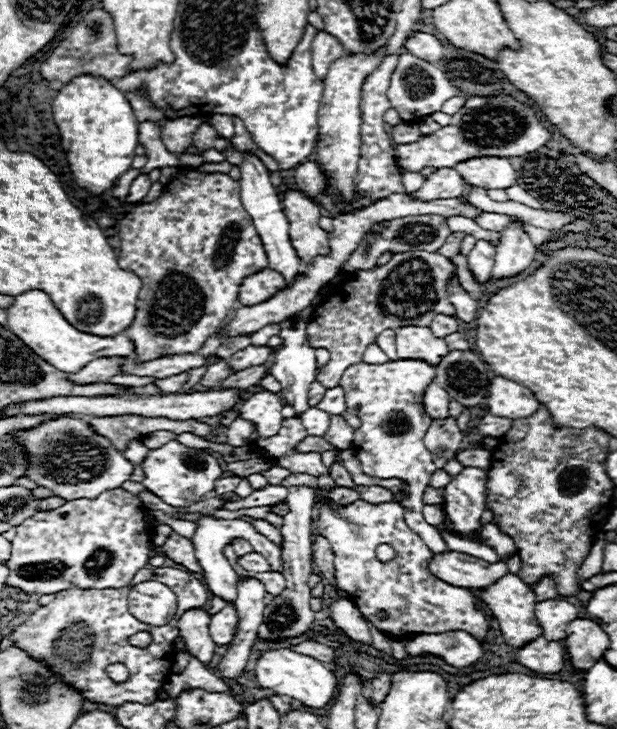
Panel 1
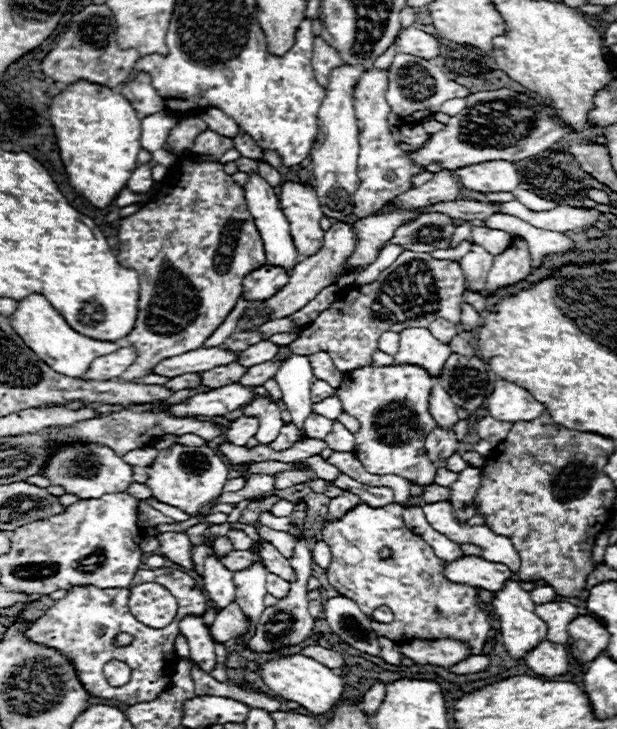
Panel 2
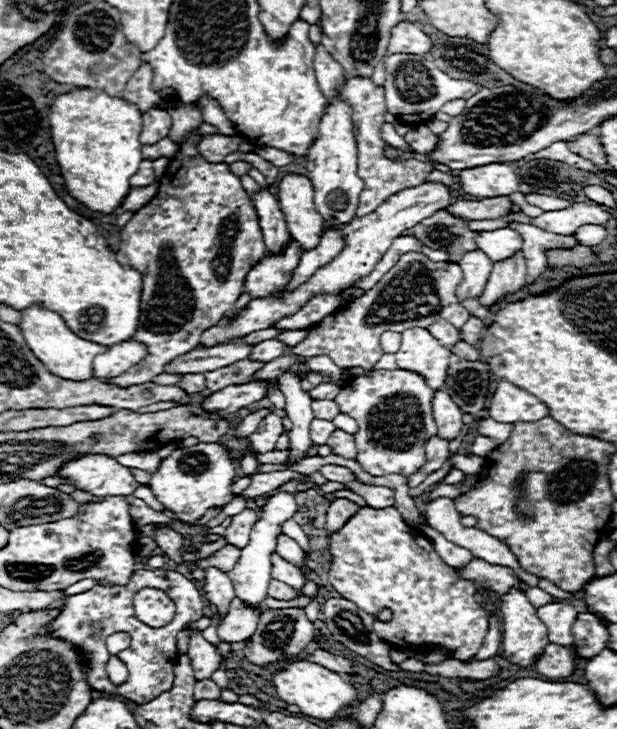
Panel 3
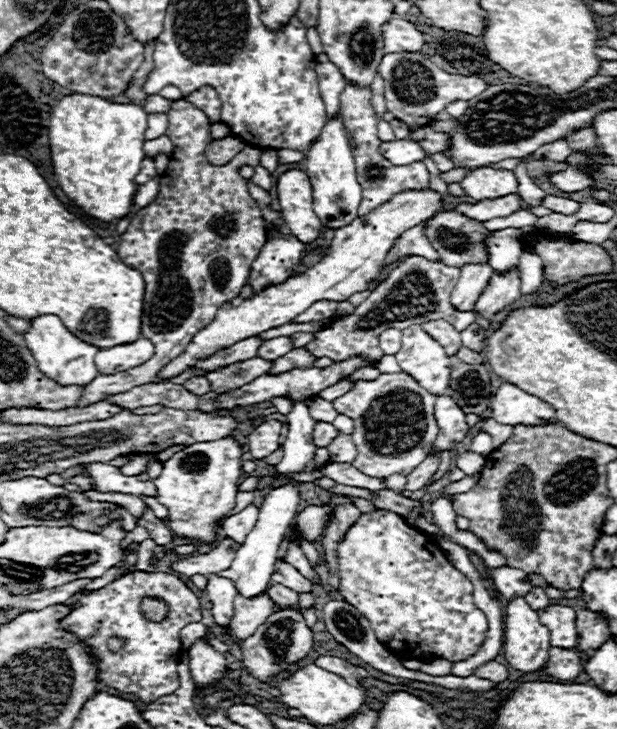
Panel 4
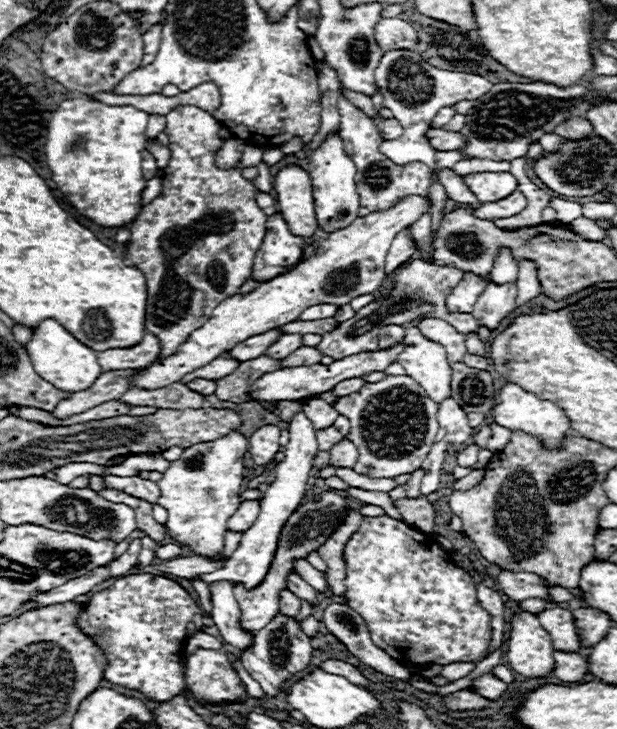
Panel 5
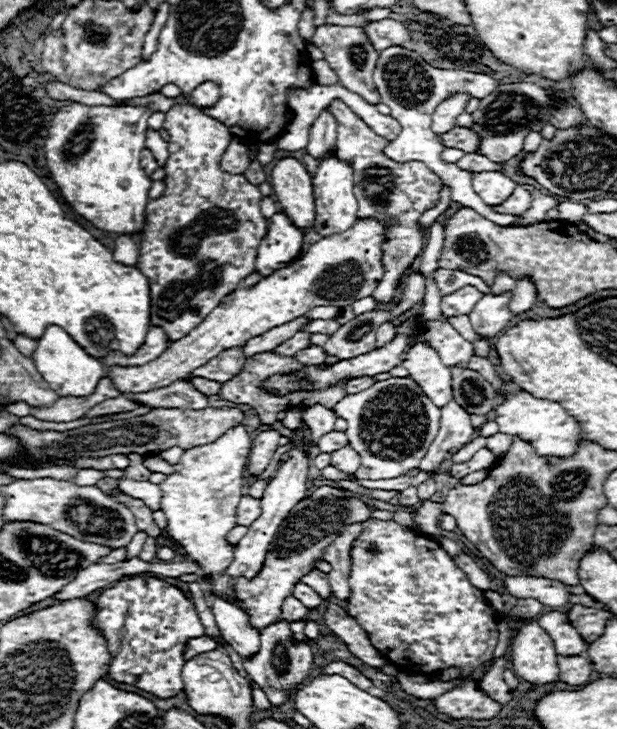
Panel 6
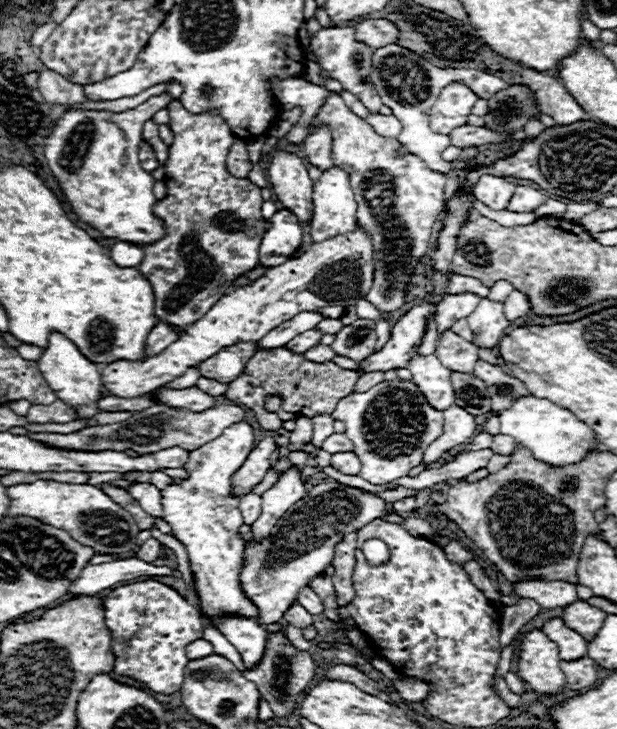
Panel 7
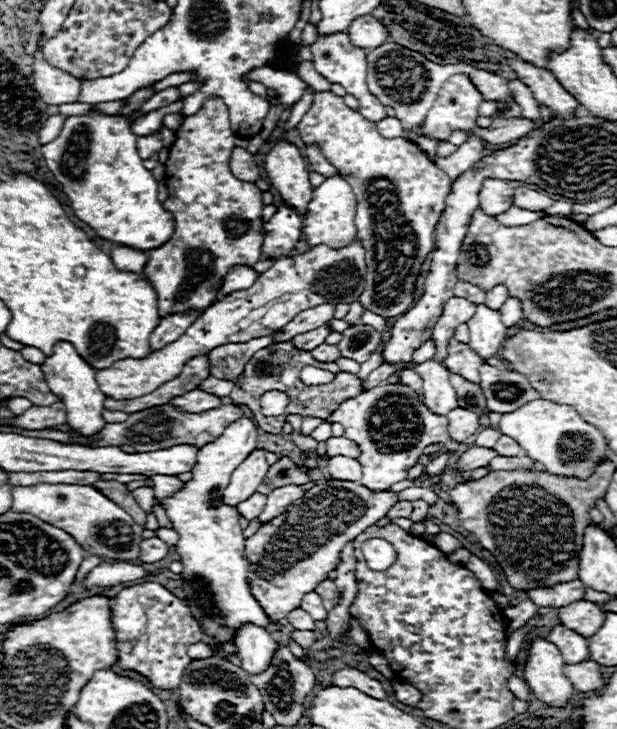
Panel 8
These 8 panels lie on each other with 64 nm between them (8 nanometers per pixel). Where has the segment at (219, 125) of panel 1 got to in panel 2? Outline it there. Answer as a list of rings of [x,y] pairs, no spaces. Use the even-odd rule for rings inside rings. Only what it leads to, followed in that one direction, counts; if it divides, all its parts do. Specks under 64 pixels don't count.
[[[208,106],[208,108],[204,110],[204,122],[208,124],[210,130],[220,132],[222,136],[234,138],[234,136],[238,134],[238,124],[236,124],[230,116],[226,116],[222,110],[214,108],[214,106]]]

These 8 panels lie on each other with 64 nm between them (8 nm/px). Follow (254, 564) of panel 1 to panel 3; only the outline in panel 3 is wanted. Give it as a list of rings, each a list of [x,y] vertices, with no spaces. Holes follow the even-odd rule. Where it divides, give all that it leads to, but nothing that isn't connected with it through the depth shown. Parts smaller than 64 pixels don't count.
[[[226,544],[218,552],[214,552],[212,556],[198,560],[194,566],[200,568],[200,570],[208,570],[210,566],[214,566],[214,568],[226,572],[226,570],[234,568],[234,562],[238,560],[238,556],[240,556],[240,550],[236,546],[232,546],[232,544]]]

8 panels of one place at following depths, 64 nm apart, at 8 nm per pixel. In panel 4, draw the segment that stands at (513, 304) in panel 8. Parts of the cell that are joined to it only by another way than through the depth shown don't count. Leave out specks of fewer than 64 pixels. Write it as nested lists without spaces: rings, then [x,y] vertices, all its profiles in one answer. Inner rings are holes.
[[[525,247],[519,258],[520,292],[522,296],[536,292],[542,286],[542,260]]]

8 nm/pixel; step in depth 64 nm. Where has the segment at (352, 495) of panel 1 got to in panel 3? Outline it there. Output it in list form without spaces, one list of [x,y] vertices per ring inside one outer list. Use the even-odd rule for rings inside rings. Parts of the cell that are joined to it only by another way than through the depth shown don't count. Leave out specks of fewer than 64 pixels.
[[[346,498],[334,500],[326,512],[326,532],[338,532],[356,512],[358,512],[358,506],[354,502]]]

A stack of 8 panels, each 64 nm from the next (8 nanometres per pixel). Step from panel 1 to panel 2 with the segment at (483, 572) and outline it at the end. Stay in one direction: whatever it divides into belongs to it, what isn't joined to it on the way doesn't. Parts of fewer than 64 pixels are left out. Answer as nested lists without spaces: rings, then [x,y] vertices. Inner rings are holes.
[[[464,556],[452,564],[446,564],[446,578],[454,582],[466,582],[474,588],[484,588],[490,592],[498,592],[504,588],[506,580],[514,574],[508,566],[486,562],[478,556]]]

